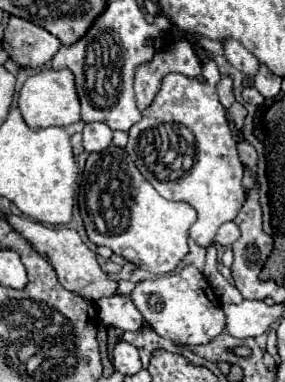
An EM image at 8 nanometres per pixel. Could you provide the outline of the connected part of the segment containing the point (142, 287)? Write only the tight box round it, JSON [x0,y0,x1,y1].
[130,265,226,345]

